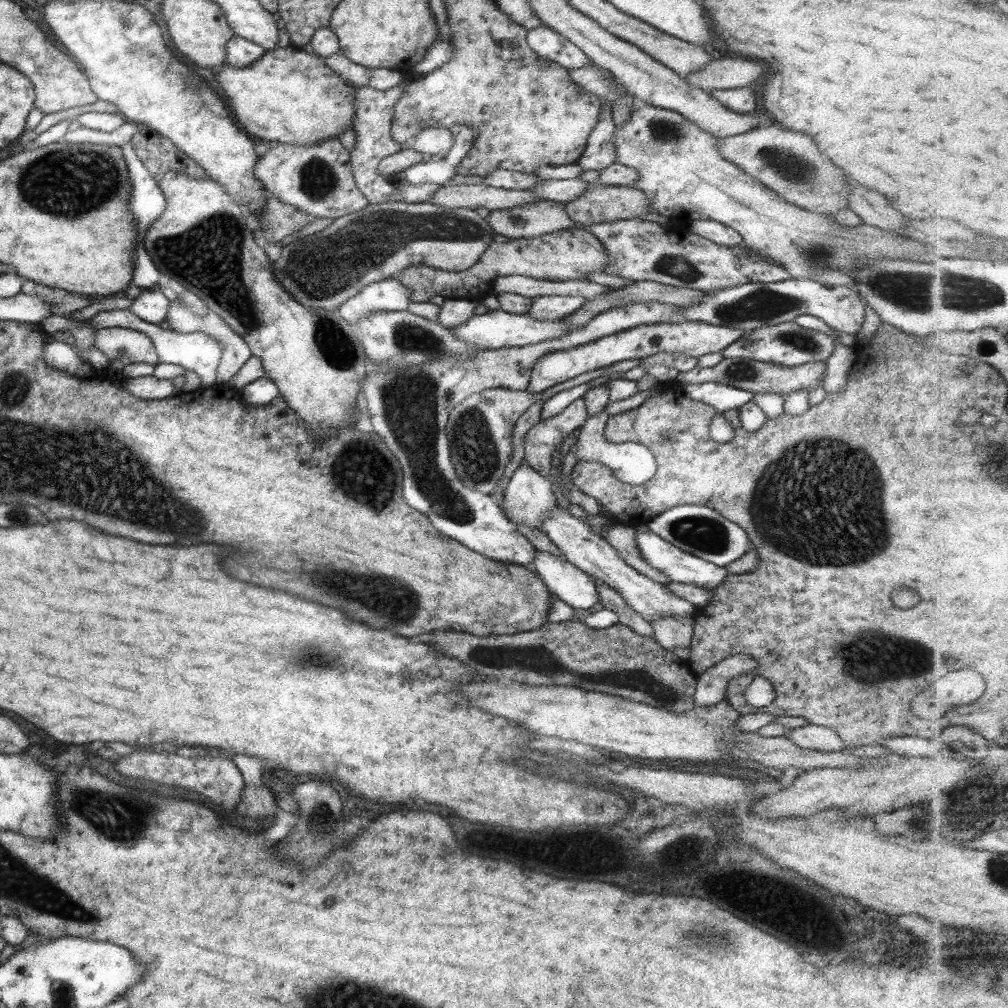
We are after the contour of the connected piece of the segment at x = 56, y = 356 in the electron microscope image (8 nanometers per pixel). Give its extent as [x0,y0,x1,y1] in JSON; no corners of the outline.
[42,336,91,379]

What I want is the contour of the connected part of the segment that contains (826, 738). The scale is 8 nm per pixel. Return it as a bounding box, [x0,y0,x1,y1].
[784,723,844,752]

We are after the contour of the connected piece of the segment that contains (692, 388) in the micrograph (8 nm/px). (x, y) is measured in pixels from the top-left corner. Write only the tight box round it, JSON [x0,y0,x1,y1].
[681,382,752,413]

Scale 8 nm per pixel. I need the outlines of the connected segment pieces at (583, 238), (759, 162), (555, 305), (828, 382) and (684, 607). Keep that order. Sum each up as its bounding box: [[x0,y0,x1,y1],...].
[[395,226,607,302],[717,123,850,217],[525,295,587,320],[821,338,856,393],[538,506,695,623]]

